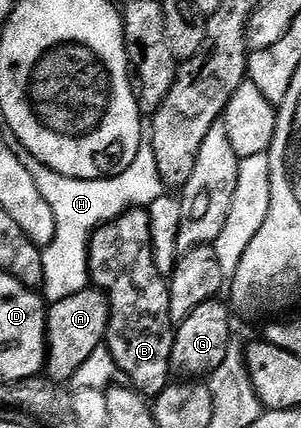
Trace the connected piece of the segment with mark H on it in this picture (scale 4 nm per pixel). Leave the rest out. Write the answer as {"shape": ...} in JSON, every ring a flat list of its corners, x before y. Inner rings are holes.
{"shape":[[142,145,129,168,123,173,112,175,110,179,72,179,55,173,27,150,22,150,20,157,39,193,43,193,43,201,51,205,51,213,55,215,55,237,41,253,43,295,50,304,54,304,90,286,89,239,94,231,104,223,119,218,124,211,147,209,160,195,166,194,167,188,159,177,155,153,149,145]]}

